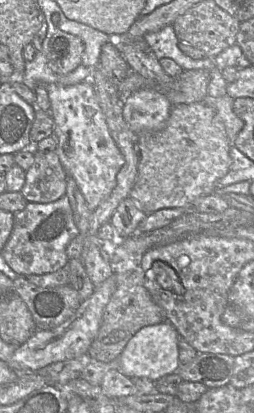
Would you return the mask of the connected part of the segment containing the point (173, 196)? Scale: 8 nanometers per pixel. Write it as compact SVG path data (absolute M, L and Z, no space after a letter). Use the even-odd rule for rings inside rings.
M206 102L173 106L166 127L158 132L138 134L137 147L138 174L130 197L147 213L166 208L192 208L197 199L212 194L218 188L219 180L228 173L232 164L232 146L225 127L214 109Z

